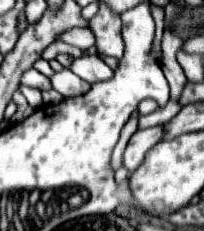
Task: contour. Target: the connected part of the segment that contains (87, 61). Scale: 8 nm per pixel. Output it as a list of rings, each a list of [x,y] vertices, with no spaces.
[[[84,55],[80,59],[74,59],[74,63],[70,65],[70,71],[74,71],[78,77],[88,81],[90,85],[98,81],[106,81],[114,75],[114,71],[98,55]]]

